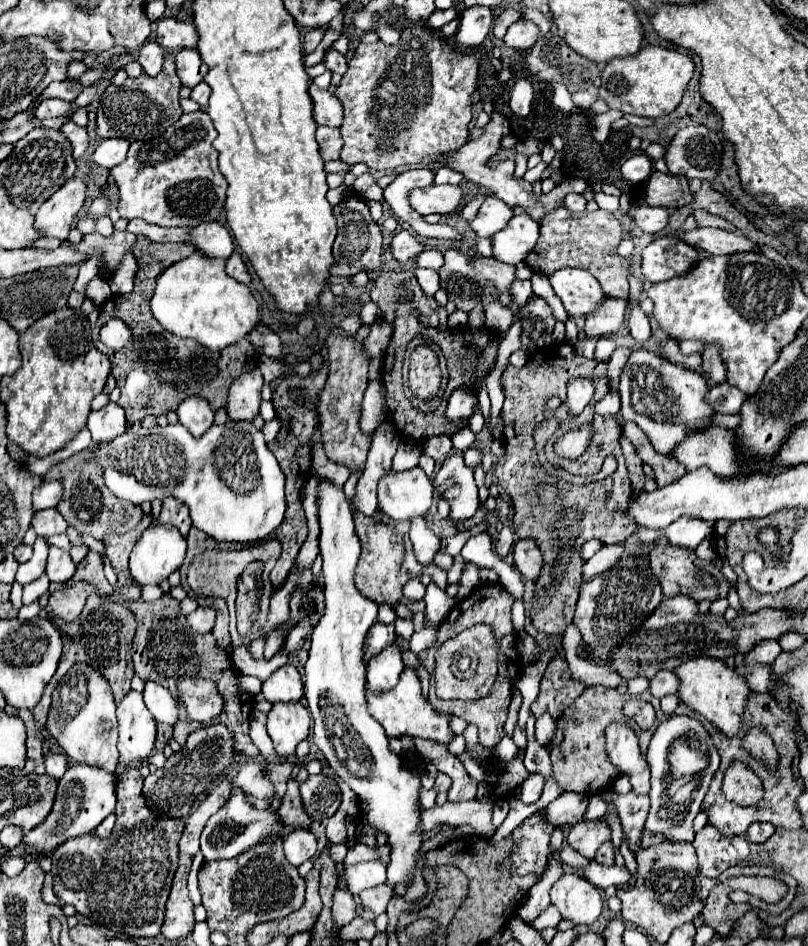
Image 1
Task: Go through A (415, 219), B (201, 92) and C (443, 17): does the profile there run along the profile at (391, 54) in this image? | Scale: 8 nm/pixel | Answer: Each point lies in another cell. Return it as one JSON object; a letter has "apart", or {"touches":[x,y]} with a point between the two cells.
{"A":{"touches":[423,167]},"B":"apart","C":{"touches":[430,28]}}

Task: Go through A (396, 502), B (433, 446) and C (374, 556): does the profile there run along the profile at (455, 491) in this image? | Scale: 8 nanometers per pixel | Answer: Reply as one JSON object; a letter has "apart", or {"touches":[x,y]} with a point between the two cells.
{"A":{"touches":[434,484]},"B":{"touches":[446,457]},"C":"apart"}

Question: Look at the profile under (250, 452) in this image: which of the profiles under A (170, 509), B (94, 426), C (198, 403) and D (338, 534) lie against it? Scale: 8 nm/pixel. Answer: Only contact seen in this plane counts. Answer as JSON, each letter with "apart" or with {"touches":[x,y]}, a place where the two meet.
{"A":{"touches":[184,504]},"B":{"touches":[111,438]},"C":{"touches":[191,432]},"D":"apart"}

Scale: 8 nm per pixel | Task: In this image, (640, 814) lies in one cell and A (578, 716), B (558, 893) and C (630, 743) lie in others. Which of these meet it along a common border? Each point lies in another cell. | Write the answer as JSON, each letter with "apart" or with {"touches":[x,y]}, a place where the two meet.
{"A":{"touches":[605,789]},"B":"apart","C":{"touches":[639,794]}}

